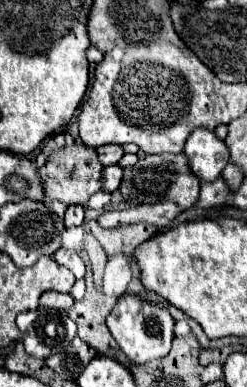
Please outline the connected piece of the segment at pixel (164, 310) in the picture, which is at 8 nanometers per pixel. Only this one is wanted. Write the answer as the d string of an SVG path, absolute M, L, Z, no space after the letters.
M130 293L122 295L118 299L118 303L114 305L114 309L110 311L110 315L106 317L106 325L112 333L112 337L116 339L116 343L120 345L120 349L136 365L144 365L146 361L168 355L170 343L174 339L174 329L172 329L174 319L172 319L168 307L164 307L156 301L148 301L140 295L130 295Z

